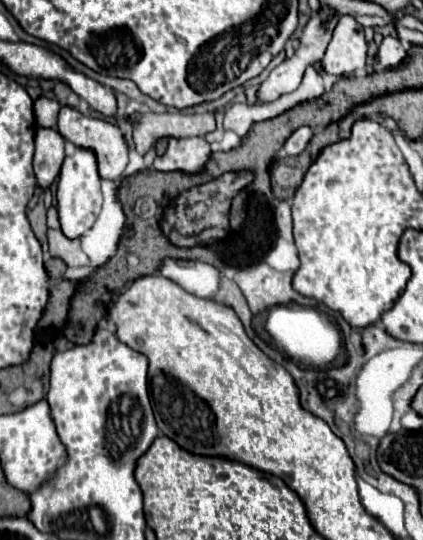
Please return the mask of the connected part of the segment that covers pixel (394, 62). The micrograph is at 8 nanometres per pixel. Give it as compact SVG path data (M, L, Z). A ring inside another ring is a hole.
M386 36L380 44L380 50L378 50L378 62L382 68L390 68L390 66L398 66L402 64L402 58L406 58L406 50L402 48L400 40L392 38L392 36Z

